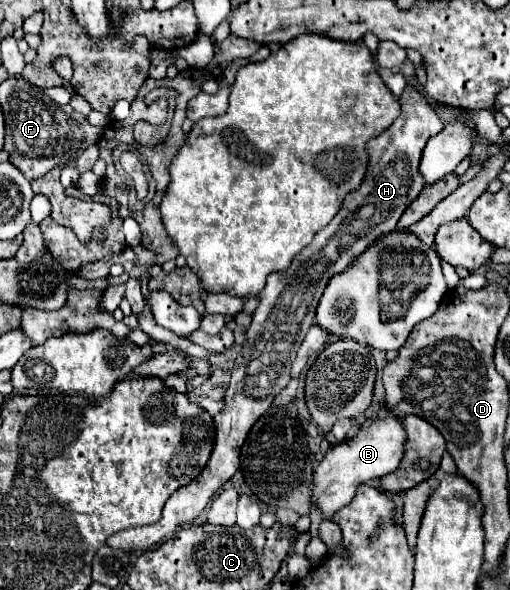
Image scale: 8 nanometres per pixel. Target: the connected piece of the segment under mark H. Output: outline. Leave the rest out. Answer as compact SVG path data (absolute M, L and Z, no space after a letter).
M415 86L405 88L401 102L401 116L377 138L367 144L369 150L369 166L363 184L347 194L341 212L333 218L333 222L323 228L313 242L303 248L291 262L291 268L285 272L273 272L267 276L267 286L263 288L261 302L253 314L251 326L247 330L247 338L243 342L243 350L235 360L231 384L225 392L225 408L215 416L217 440L215 450L203 468L203 472L187 486L179 488L171 494L165 504L161 524L129 528L107 538L107 546L119 548L123 552L133 550L149 550L159 544L163 538L171 538L177 528L193 522L211 496L233 478L239 468L239 446L243 446L251 426L267 412L273 398L289 384L291 380L291 364L295 360L297 348L301 346L307 330L313 326L315 308L319 298L323 296L323 288L331 276L343 272L359 252L367 250L379 236L393 232L405 208L419 196L423 190L423 178L419 174L421 152L431 136L443 130L443 122L435 114L435 110L427 104L427 100L419 94Z

